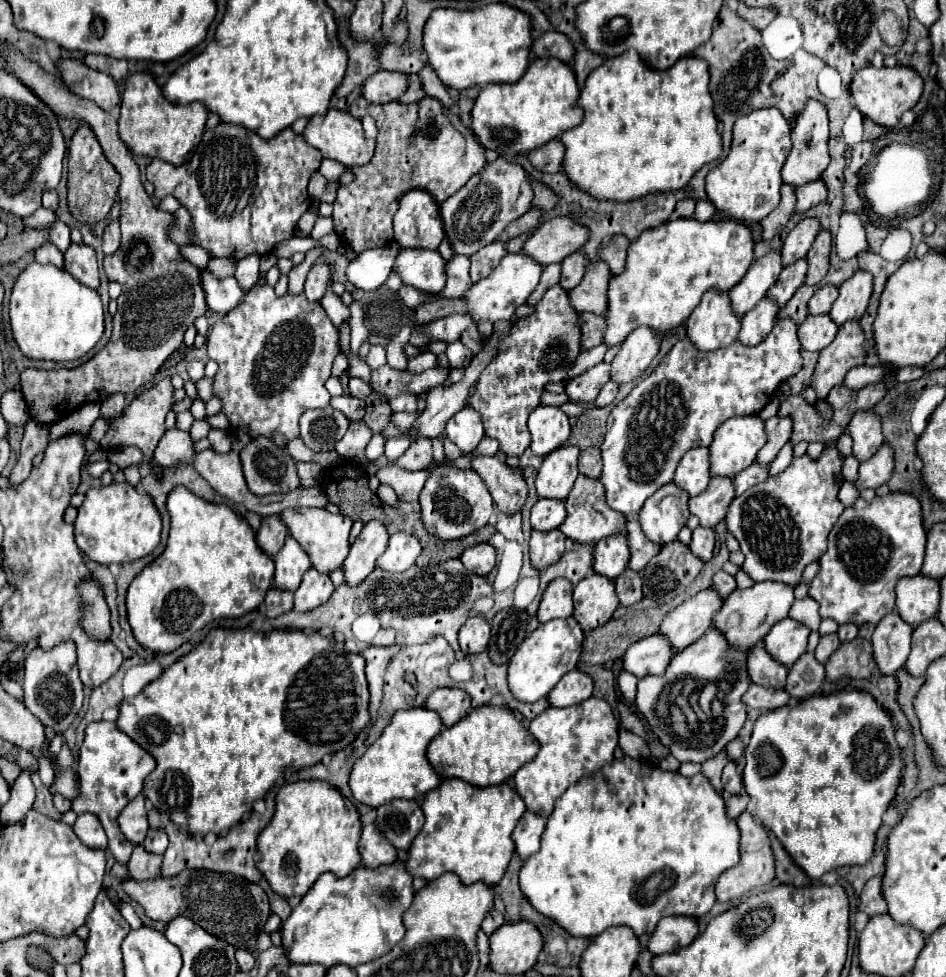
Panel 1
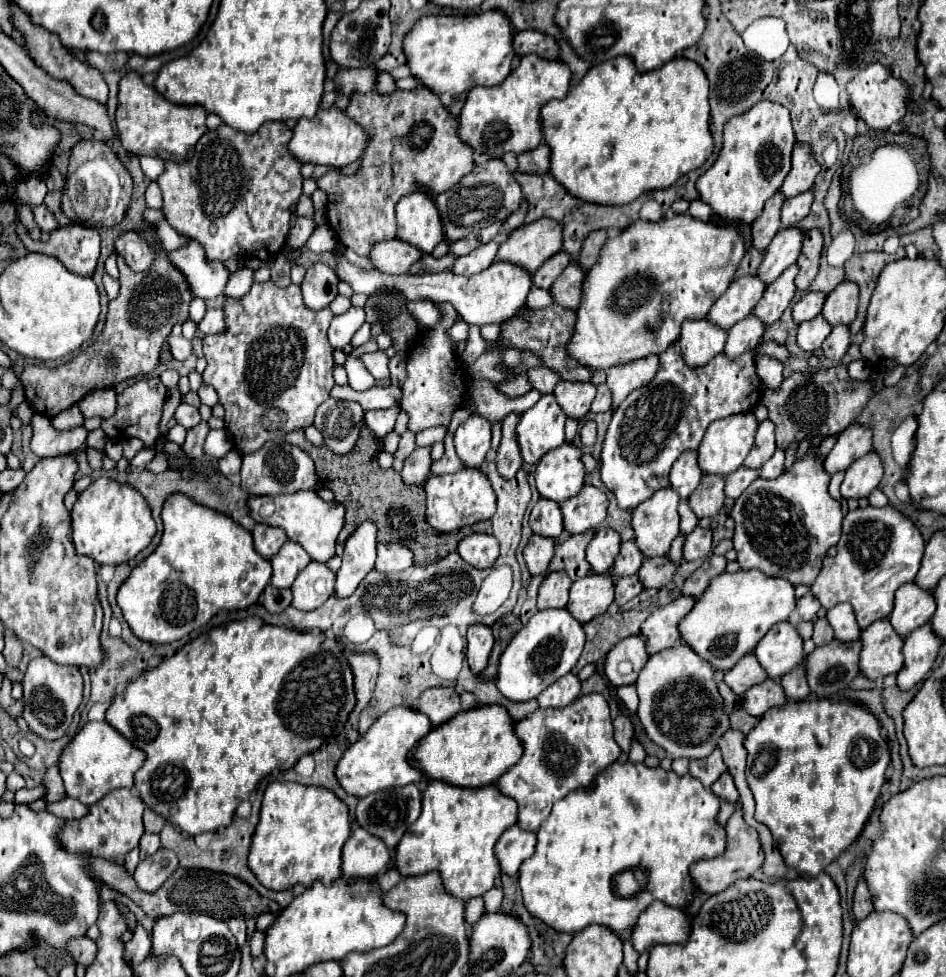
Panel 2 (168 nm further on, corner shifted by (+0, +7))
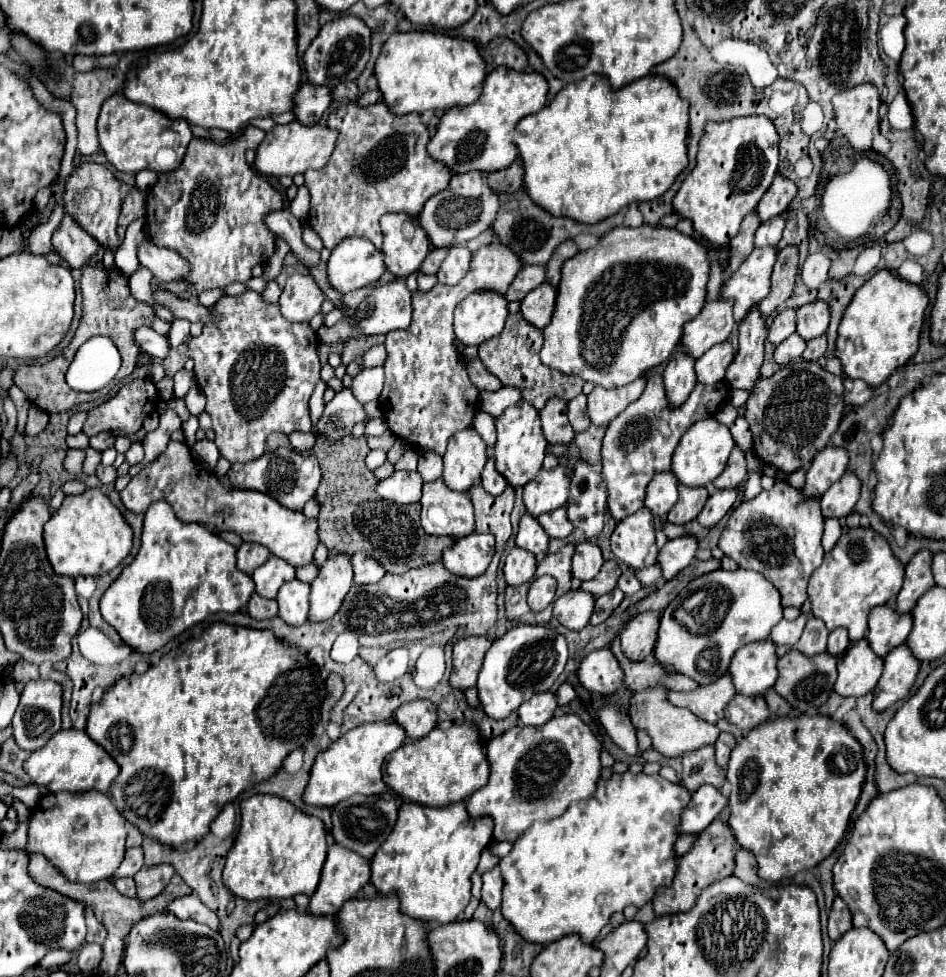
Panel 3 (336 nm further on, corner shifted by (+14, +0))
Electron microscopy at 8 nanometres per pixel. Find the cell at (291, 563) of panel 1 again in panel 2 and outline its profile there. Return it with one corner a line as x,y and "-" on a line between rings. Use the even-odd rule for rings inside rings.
286,541
280,551
276,553
276,557
270,559
272,563
272,585
284,589
290,587
296,579
296,575
310,563
310,555
302,549
302,545
294,543
294,541

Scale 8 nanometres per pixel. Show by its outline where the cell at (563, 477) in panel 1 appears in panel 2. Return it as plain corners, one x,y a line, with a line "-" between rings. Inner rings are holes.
562,443
544,455
534,471
540,495
558,503
574,497
584,485
584,465
580,457
580,447
572,443

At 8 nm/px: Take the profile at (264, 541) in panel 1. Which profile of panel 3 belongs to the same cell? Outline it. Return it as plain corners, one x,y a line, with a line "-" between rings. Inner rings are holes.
244,542
238,548
238,570
252,574
258,566
262,566
268,560
268,556
270,556
270,552
266,552
266,548
262,548
258,544

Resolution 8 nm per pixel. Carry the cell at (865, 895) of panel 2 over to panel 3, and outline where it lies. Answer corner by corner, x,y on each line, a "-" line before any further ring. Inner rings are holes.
834,898
830,916
828,916
828,936
832,942
836,942
842,934
846,934
852,928
850,912
846,912
846,904
842,904
842,898

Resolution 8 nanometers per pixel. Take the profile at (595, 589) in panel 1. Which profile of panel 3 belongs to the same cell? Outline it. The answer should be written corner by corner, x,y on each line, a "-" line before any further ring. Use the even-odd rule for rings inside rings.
576,590
566,592
554,602
554,620
568,630
582,630
594,610
594,596
588,592

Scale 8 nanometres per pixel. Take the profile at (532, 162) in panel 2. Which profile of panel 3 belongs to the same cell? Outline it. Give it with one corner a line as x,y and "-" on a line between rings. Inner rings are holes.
514,160
506,170
498,170
494,174
488,174
486,184
496,192
516,192
518,188
522,188
522,176
524,176
524,168
522,168
522,160

